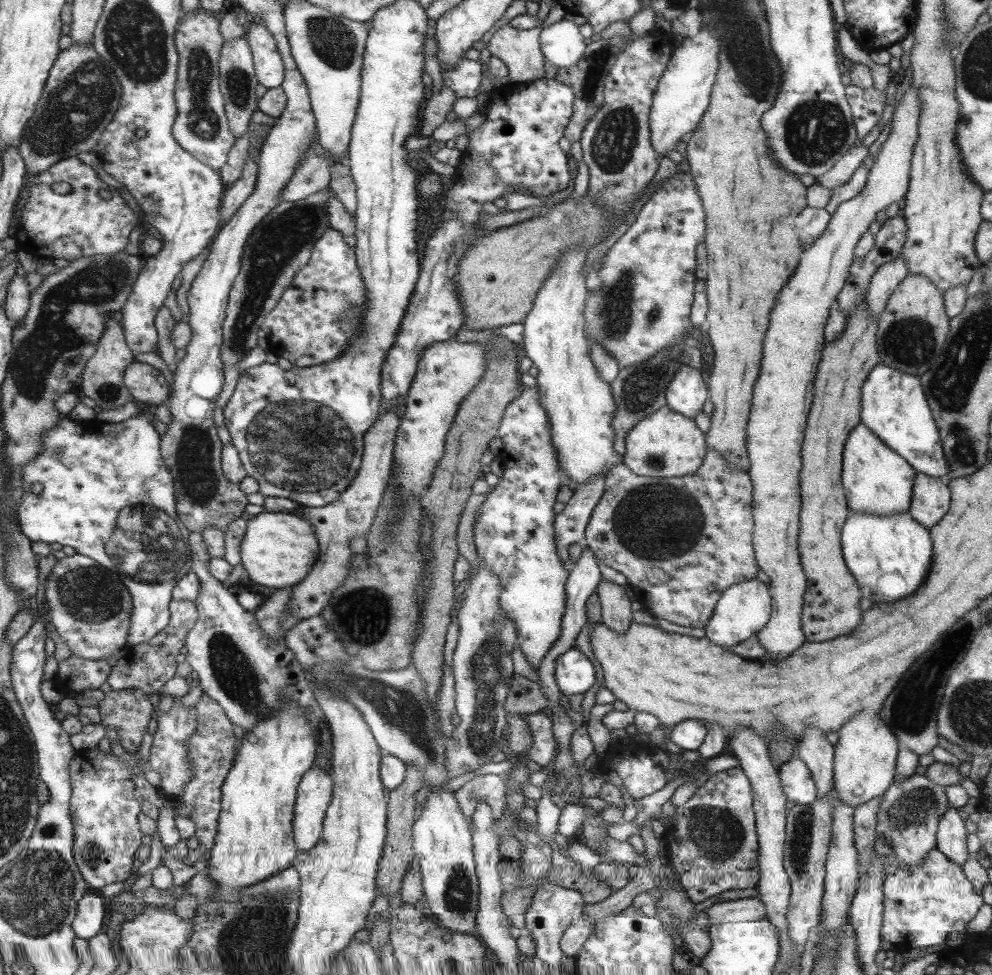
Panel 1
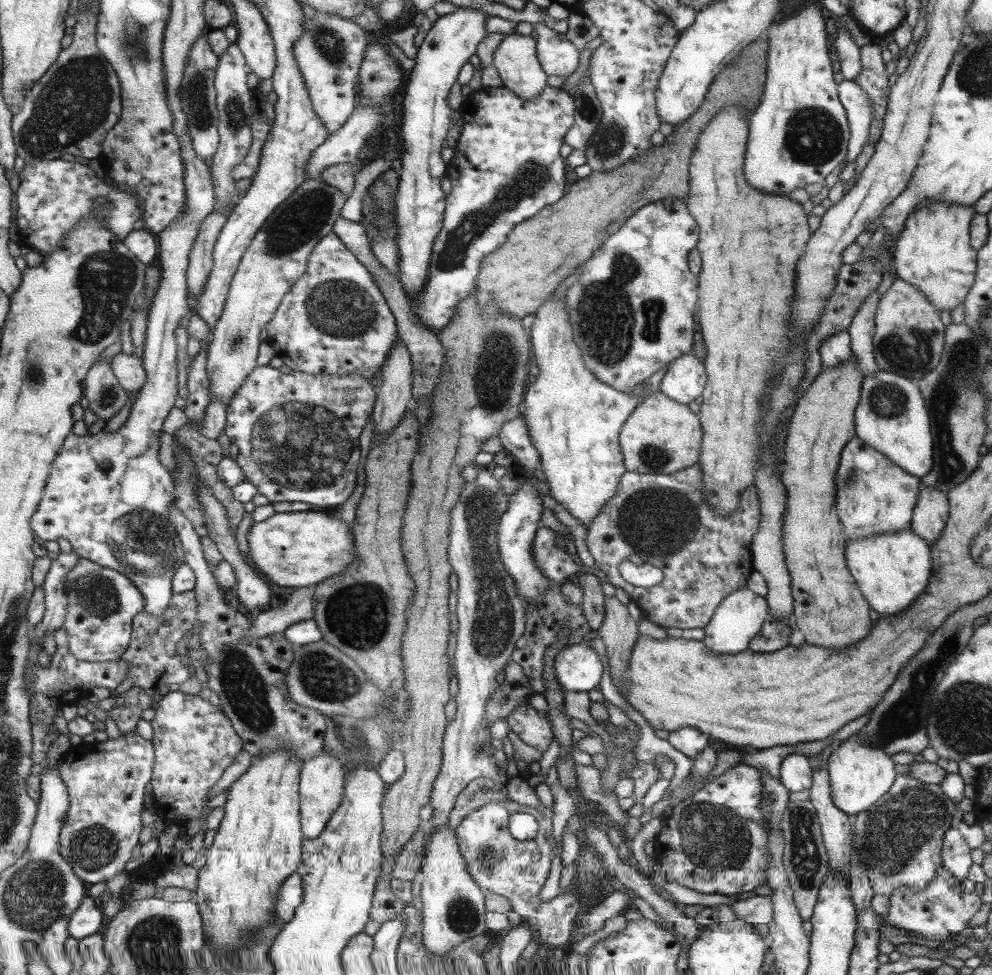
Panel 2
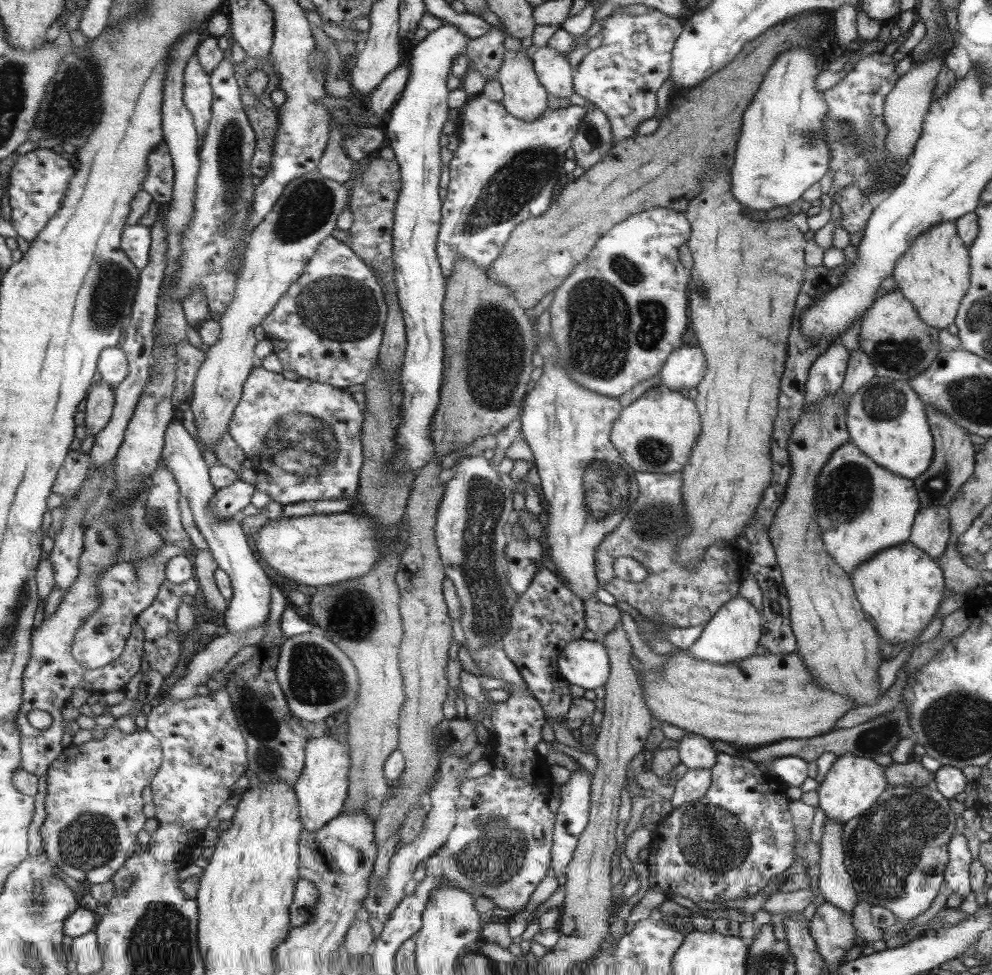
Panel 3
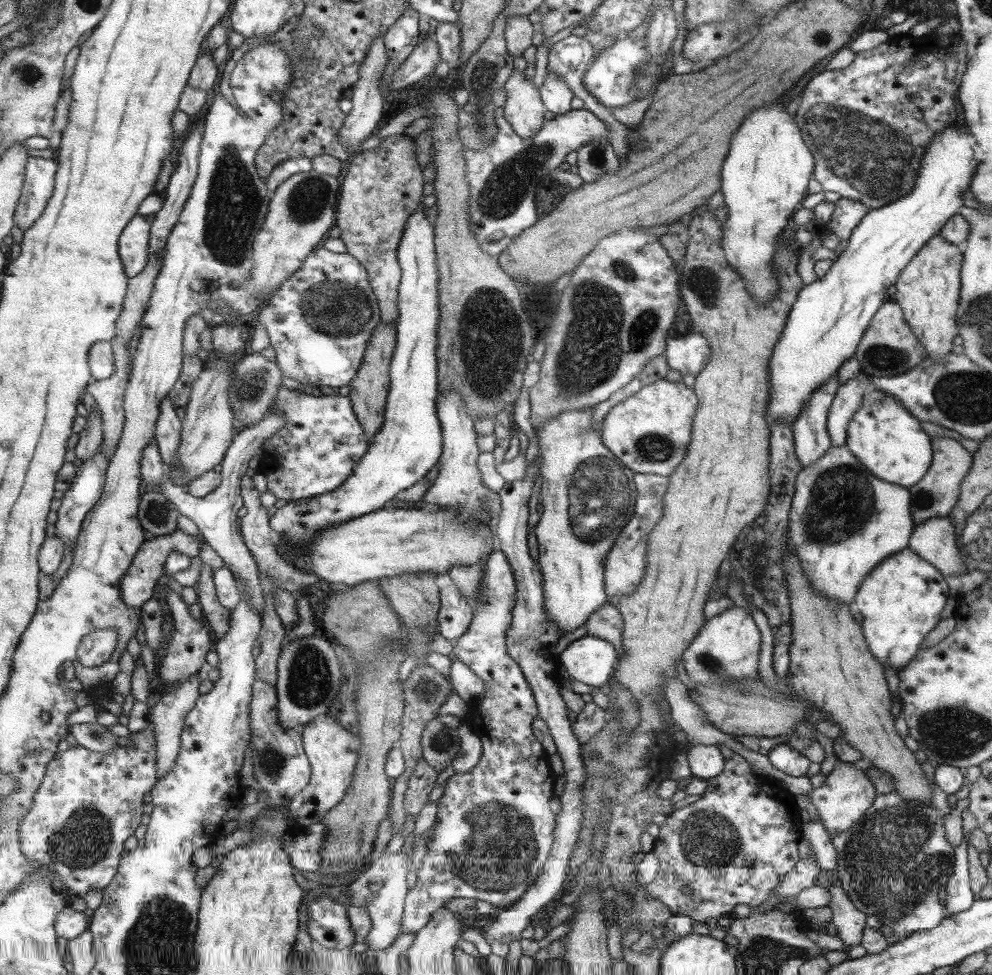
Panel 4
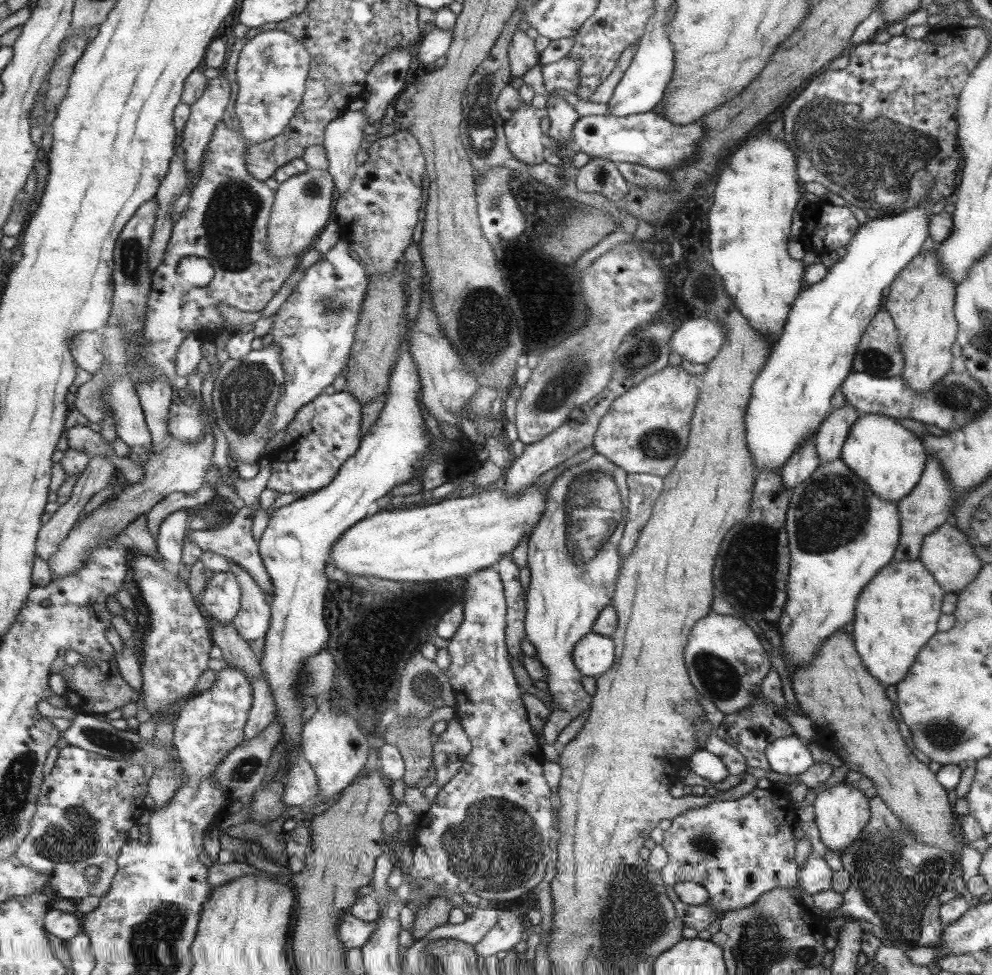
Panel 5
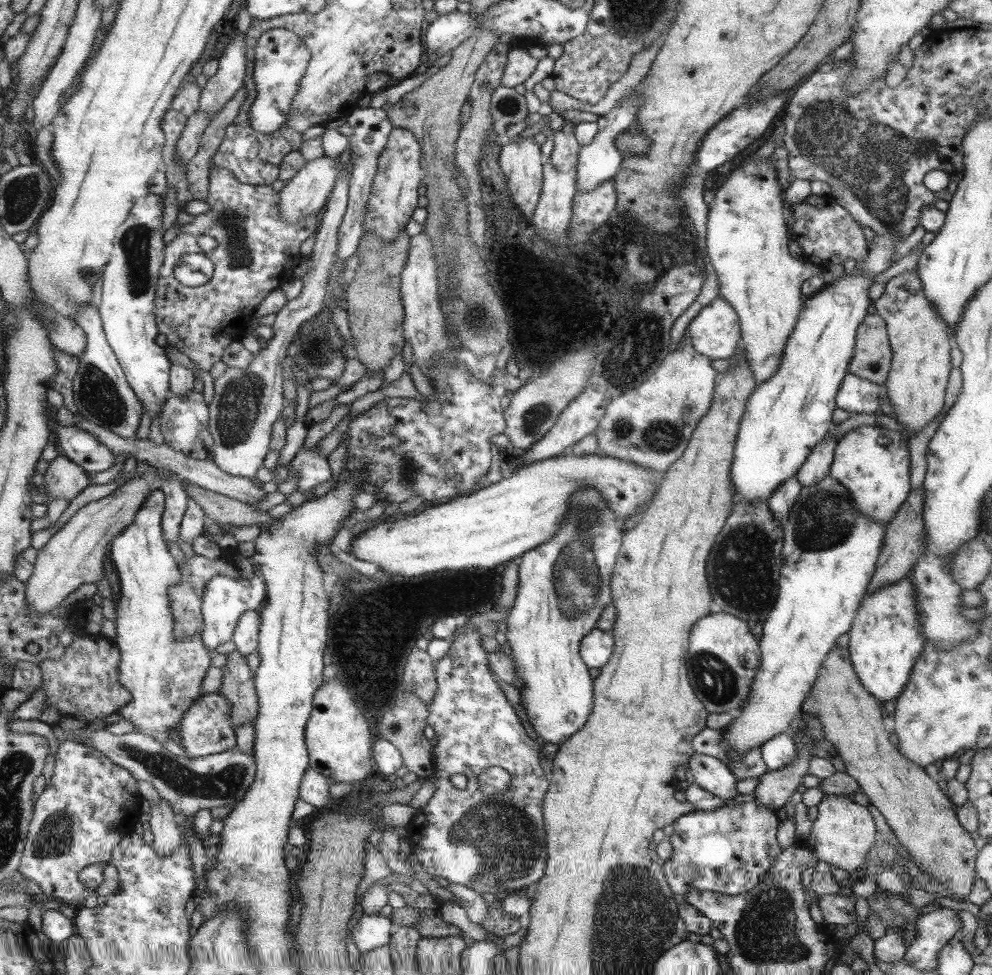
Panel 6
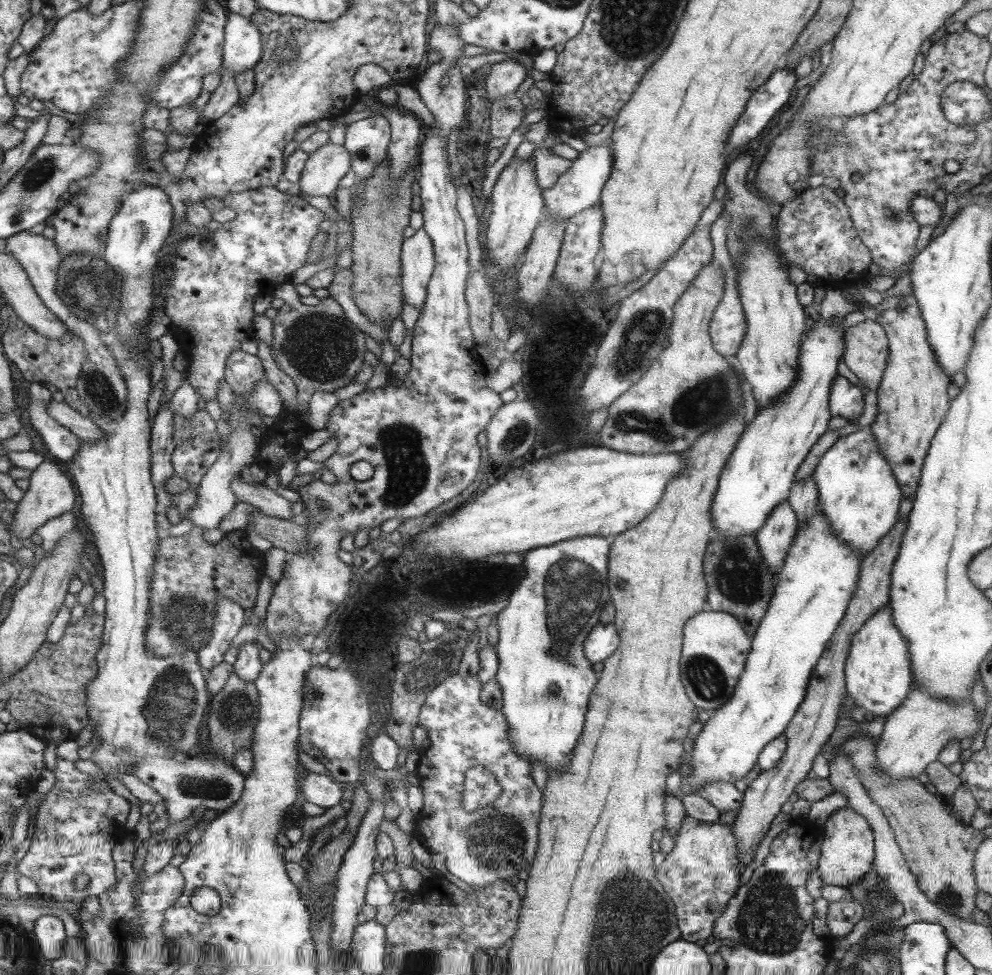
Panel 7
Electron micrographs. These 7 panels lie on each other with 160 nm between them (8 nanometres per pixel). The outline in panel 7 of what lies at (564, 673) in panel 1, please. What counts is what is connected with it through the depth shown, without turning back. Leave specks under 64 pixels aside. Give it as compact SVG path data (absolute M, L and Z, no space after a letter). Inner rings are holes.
M595 624L584 643L586 659L592 664L603 662L620 645L619 633L613 624Z

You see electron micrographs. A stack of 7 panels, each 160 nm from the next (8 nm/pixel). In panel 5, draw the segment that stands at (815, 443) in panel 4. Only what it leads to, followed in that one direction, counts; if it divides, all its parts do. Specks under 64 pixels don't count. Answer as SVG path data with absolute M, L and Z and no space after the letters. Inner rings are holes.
M810 438L780 468L780 479L783 480L784 488L792 492L792 489L807 480L818 466L816 445Z

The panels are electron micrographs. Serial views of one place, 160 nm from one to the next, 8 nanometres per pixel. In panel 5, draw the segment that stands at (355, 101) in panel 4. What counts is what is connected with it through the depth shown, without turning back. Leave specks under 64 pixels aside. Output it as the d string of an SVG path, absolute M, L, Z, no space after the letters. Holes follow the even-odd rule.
M346 110L325 126L325 142L322 148L325 150L327 172L332 175L336 196L343 194L354 181L357 169L355 156L360 149L360 143L366 139L362 132L365 124L367 119L361 110Z

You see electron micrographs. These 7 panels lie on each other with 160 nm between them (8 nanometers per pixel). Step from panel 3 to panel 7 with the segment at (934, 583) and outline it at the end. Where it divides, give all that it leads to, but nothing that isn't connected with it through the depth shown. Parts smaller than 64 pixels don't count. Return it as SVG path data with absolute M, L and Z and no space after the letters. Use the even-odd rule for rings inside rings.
M889 604L877 611L853 636L851 650L844 666L844 685L847 698L855 707L871 712L875 717L892 714L908 696L912 676L908 667L907 645L900 630L893 627Z

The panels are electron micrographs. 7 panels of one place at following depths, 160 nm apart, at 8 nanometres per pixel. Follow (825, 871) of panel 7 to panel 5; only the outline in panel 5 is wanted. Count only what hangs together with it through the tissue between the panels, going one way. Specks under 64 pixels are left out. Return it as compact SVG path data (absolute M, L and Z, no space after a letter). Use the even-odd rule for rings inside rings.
M839 782L834 786L819 791L812 804L814 822L819 831L821 843L827 851L841 853L849 849L861 836L862 828L868 824L871 809L867 808L867 798L856 788Z

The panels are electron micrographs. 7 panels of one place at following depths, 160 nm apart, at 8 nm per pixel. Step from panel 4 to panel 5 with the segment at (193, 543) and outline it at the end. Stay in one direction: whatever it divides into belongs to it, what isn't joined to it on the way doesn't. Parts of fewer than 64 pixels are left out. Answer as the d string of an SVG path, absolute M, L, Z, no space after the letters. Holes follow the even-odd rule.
M243 505L241 508L237 509L234 515L223 524L222 527L218 529L201 529L201 530L191 530L188 528L188 534L194 543L199 544L199 546L204 550L210 550L215 552L215 554L225 557L228 561L233 561L239 567L242 567L248 574L253 578L253 581L257 584L259 589L263 590L268 601L273 598L273 587L271 587L271 581L263 569L263 562L261 562L261 557L259 557L258 544L253 541L251 537L251 518L253 518L253 506L248 507Z

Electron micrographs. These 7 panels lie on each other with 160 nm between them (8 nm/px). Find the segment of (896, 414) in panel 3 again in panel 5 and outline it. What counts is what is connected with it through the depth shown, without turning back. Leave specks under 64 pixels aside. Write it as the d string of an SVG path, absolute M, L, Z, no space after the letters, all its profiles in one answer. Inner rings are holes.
M866 414L858 418L851 425L840 450L844 465L863 480L877 498L891 504L896 504L913 490L924 470L926 458L924 445L913 438L911 431L903 430L895 418L882 414Z

